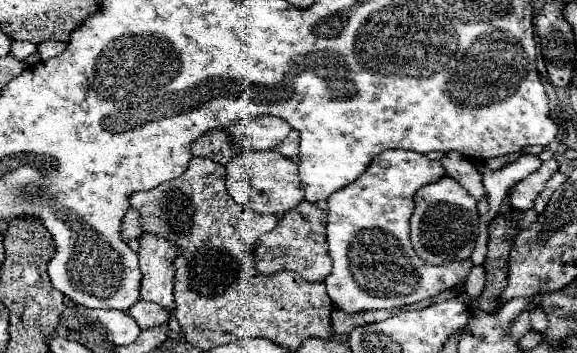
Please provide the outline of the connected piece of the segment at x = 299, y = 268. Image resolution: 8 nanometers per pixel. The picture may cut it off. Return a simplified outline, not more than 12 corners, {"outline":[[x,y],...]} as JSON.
{"outline":[[302,201],[258,239],[256,269],[332,273],[326,211]]}

